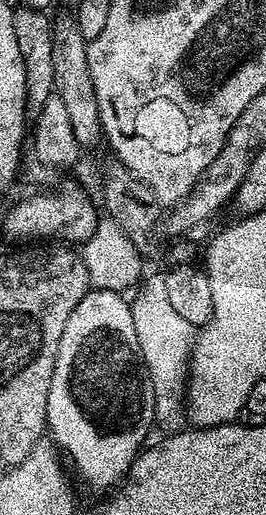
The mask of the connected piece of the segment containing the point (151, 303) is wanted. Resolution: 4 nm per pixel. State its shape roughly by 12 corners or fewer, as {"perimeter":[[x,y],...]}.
{"perimeter":[[162,278],[130,300],[155,414],[175,429],[193,329],[173,309]]}

